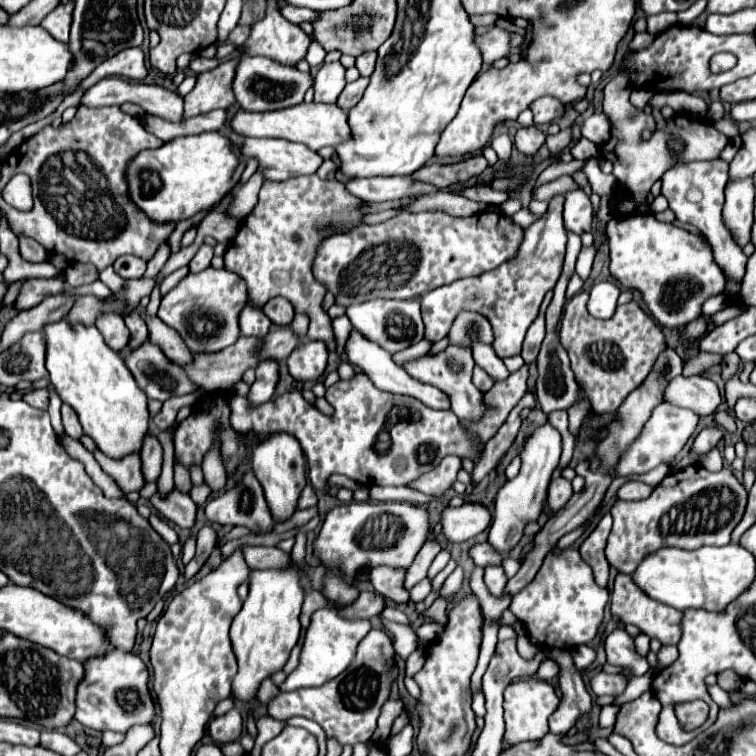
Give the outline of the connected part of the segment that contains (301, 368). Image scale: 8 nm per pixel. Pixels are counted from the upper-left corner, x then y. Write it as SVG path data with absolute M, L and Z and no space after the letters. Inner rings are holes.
M323 341L301 343L287 359L289 373L295 381L317 381L327 367L327 345Z

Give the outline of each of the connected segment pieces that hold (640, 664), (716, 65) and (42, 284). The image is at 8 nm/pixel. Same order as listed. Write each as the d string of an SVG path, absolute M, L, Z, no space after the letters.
M615 629L605 639L605 651L607 651L607 663L617 665L621 669L629 669L631 675L639 677L645 675L651 665L643 655L635 651L633 637L625 629Z
M717 53L711 59L711 71L727 71L737 65L737 57L733 53Z
M61 271L61 275L51 279L27 279L15 305L19 311L23 311L39 305L49 295L59 295L63 291L65 291L65 271Z

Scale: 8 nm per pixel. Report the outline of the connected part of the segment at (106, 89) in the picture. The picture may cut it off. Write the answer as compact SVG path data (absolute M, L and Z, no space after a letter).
M107 77L95 83L81 97L83 107L105 107L135 103L143 107L149 115L163 117L167 121L181 121L183 99L161 85L147 85L139 81L125 81L119 77Z

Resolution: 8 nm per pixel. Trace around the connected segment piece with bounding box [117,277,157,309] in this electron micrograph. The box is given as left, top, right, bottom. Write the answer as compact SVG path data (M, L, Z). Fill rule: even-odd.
M157 277L155 279L151 279L151 281L147 281L147 279L137 279L137 281L127 281L129 285L125 287L125 291L121 291L121 293L117 293L119 297L125 297L127 299L127 309L131 309L131 307L137 307L139 305L139 299L141 297L145 297L145 295L149 295L151 293L151 289L155 287L155 283L157 283Z

